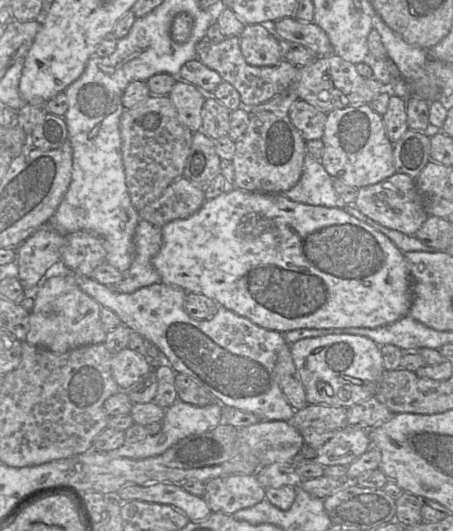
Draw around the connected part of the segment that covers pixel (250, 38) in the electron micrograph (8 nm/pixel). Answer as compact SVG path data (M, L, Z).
M274 22L246 24L238 36L240 49L245 61L252 66L275 66L283 59L279 38L270 26Z

